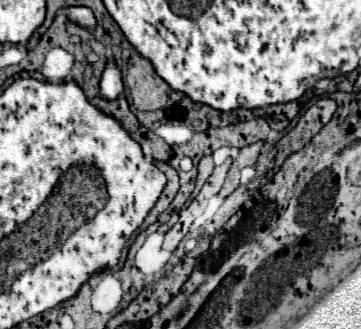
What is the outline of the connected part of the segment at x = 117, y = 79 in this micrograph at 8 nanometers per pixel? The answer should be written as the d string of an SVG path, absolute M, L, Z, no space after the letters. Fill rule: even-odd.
M108 58L106 62L106 70L102 74L102 80L100 80L100 92L104 98L112 100L116 96L120 96L124 90L124 84L122 84L122 72L116 64L114 58Z

